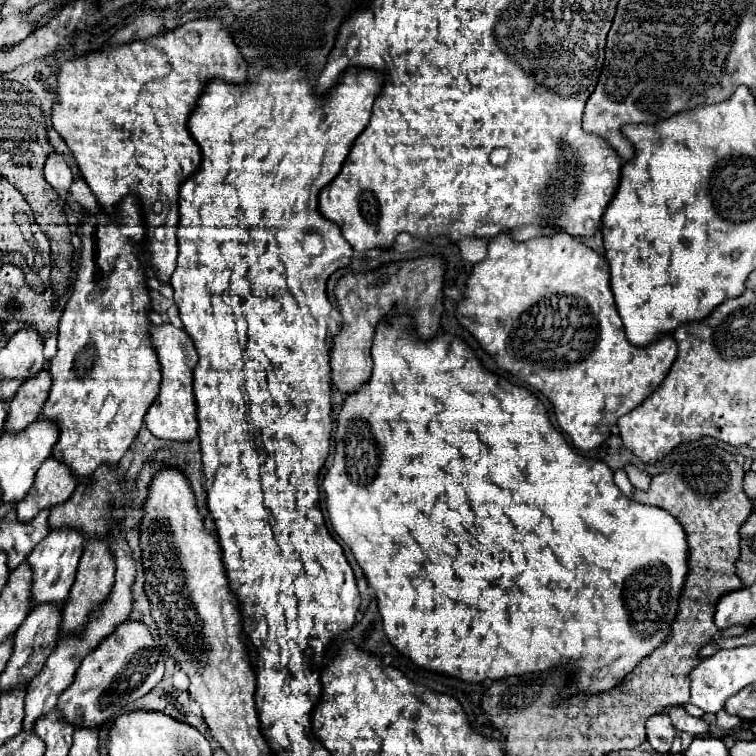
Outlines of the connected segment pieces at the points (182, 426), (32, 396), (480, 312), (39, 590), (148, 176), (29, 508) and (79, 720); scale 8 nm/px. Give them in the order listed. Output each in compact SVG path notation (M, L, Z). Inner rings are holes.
M153 325L151 339L163 371L161 393L147 411L147 429L167 441L193 441L197 437L197 413L193 397L193 369L197 365L197 351L185 329L173 325Z
M39 371L31 381L25 381L9 403L9 415L5 421L5 431L19 433L39 417L39 409L47 399L51 387L51 373Z
M499 233L497 237L493 237L487 245L487 257L473 267L467 283L465 283L465 293L463 293L463 299L457 307L457 321L463 329L467 329L479 343L479 347L493 357L493 361L497 363L497 367L501 369L509 369L507 373L519 377L521 381L529 383L533 389L537 389L539 393L543 393L549 403L553 405L553 413L557 417L557 423L559 427L571 437L573 445L581 451L591 451L595 447L599 447L611 433L613 425L617 423L619 417L623 417L625 413L633 411L635 407L639 407L647 395L651 395L659 385L661 381L665 379L665 375L669 373L675 357L677 357L677 343L671 335L663 335L659 337L657 341L653 341L651 345L647 347L633 347L627 337L625 337L625 329L623 329L623 321L617 313L617 307L615 307L615 301L613 301L613 293L611 293L611 287L609 287L609 263L599 255L595 253L593 249L589 249L587 245L583 245L579 239L567 235L567 233L557 233L553 237L537 237L537 239L529 239L525 243L517 243L511 239L511 235L507 233Z
M51 529L49 535L43 541L39 541L39 545L33 549L33 553L27 559L33 567L33 587L31 587L33 607L41 603L63 605L75 581L79 557L83 553L83 541L85 537L75 533L75 529Z
M209 17L209 19L193 19L193 21L187 21L167 33L159 33L159 35L153 35L149 39L143 39L143 41L133 41L133 43L127 43L127 45L117 45L117 47L105 47L101 51L89 51L87 55L81 55L77 59L71 59L71 61L63 61L61 63L61 69L57 71L57 97L53 99L53 111L51 111L51 121L53 121L53 127L55 131L61 135L61 139L67 143L67 147L71 149L79 169L81 169L81 175L83 179L87 181L87 185L91 187L93 195L97 197L99 205L107 211L107 213L113 213L113 209L117 207L117 203L129 195L129 193L135 193L139 199L141 199L141 205L143 205L143 217L145 217L145 223L147 223L147 241L145 241L145 247L149 251L149 257L151 257L151 267L155 269L155 277L163 283L169 283L171 279L171 273L175 271L175 265L177 265L177 221L179 221L179 213L177 213L177 199L179 199L179 187L181 183L193 175L199 165L201 165L201 151L197 147L197 143L193 143L193 137L187 129L187 119L205 87L205 83L213 77L221 77L229 83L245 83L247 81L247 63L239 51L239 47L235 45L229 29L223 25L223 19L219 17Z
M49 457L41 469L37 471L35 485L25 495L25 499L17 505L19 521L31 521L41 509L51 509L71 497L77 487L77 477L61 465L55 457Z
M125 621L83 659L75 673L75 681L61 693L57 709L75 727L99 727L119 715L123 711L121 707L149 693L163 679L163 673L163 649L155 645L149 627L141 621Z

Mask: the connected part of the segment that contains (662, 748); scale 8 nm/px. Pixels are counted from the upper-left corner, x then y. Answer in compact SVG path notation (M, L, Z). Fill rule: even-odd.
M665 713L653 715L647 721L647 741L657 753L669 753L675 739L675 729Z

